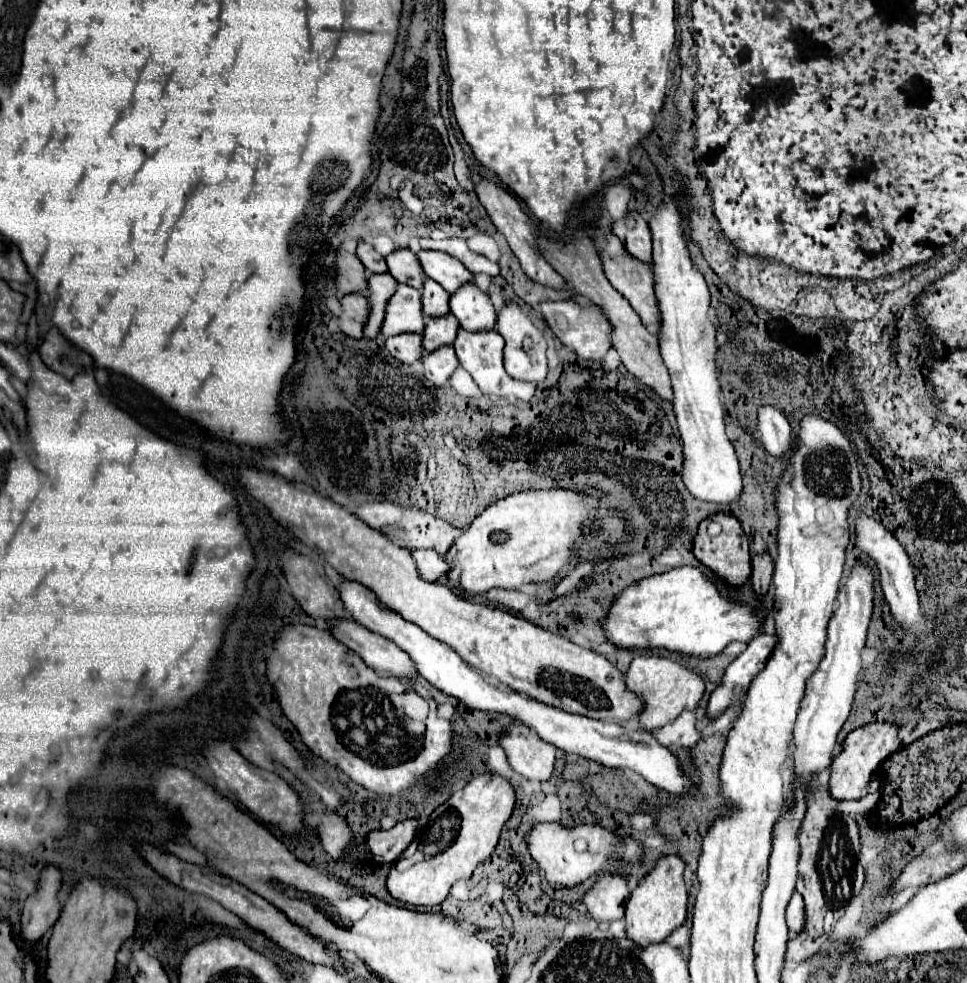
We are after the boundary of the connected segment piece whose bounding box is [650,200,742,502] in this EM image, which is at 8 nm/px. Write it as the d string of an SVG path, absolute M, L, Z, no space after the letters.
M666 200L658 206L658 214L650 222L652 230L652 272L654 272L654 290L660 310L660 328L658 328L658 342L660 342L660 356L668 368L672 388L674 388L674 410L678 418L680 438L684 442L684 482L692 496L700 500L712 502L734 502L742 492L742 476L740 464L734 454L734 446L724 432L724 404L720 398L720 382L718 382L718 364L716 364L716 328L708 316L710 308L710 292L704 282L704 276L694 268L690 260L690 252L682 238L682 218L676 208L674 200Z

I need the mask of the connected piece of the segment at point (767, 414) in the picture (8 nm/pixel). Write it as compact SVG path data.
M768 404L758 408L760 442L772 456L786 454L790 448L790 424L784 414Z

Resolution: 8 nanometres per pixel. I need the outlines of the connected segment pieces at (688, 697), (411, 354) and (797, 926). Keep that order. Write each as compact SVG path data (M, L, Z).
M648 654L636 656L632 660L630 670L626 672L626 684L630 686L630 690L634 690L646 698L646 710L640 714L640 724L644 730L650 730L650 732L676 720L676 716L682 710L688 710L688 708L694 710L706 690L704 680L696 672L684 668L682 664L678 664L670 658L648 656Z
M410 332L410 334L396 334L396 336L386 338L384 346L400 362L410 362L412 364L422 354L422 336L414 334L414 332Z
M798 892L792 894L790 898L790 904L788 904L788 910L786 910L786 922L788 922L788 928L792 932L800 932L806 924L806 910L804 910L804 900Z

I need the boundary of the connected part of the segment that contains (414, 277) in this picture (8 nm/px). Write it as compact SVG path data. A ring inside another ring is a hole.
M408 248L394 250L386 256L386 264L388 264L388 272L396 278L396 282L422 290L422 282L424 282L422 266L418 266L418 258L414 252L410 252Z

